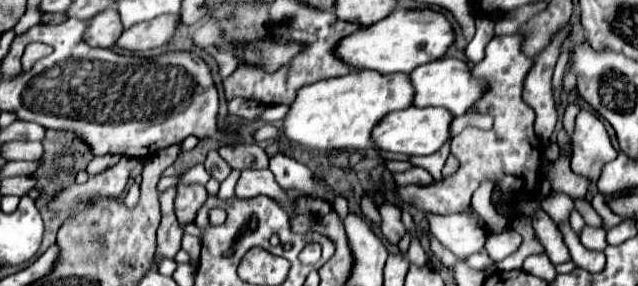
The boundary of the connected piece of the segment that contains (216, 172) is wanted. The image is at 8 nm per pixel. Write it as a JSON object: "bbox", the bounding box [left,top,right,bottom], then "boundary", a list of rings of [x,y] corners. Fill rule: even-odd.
{"bbox":[204,150,231,182],"boundary":[[[211,150],[211,152],[207,154],[204,166],[211,177],[219,180],[219,182],[223,182],[223,180],[229,176],[229,172],[231,172],[231,166],[221,160],[221,156],[217,154],[217,150]]]}

